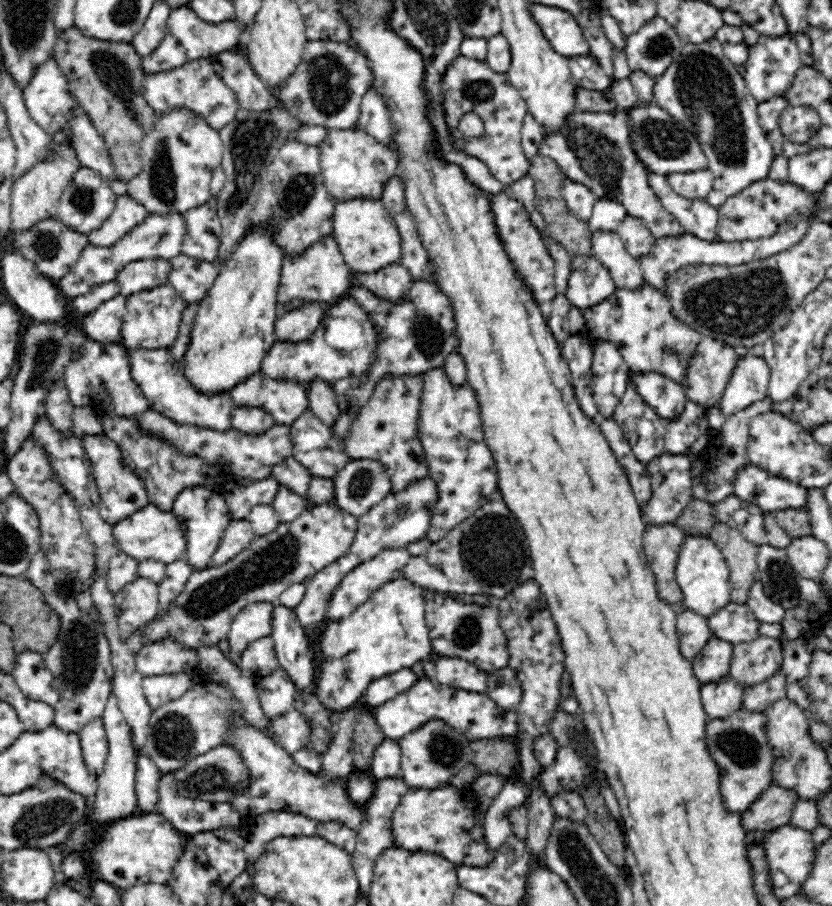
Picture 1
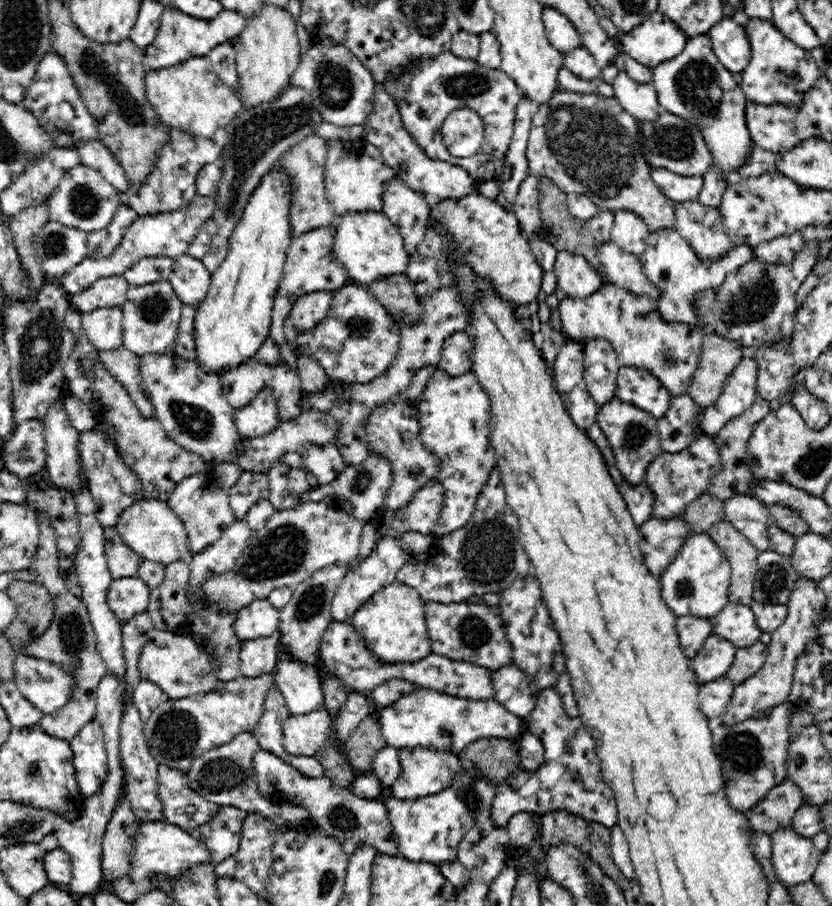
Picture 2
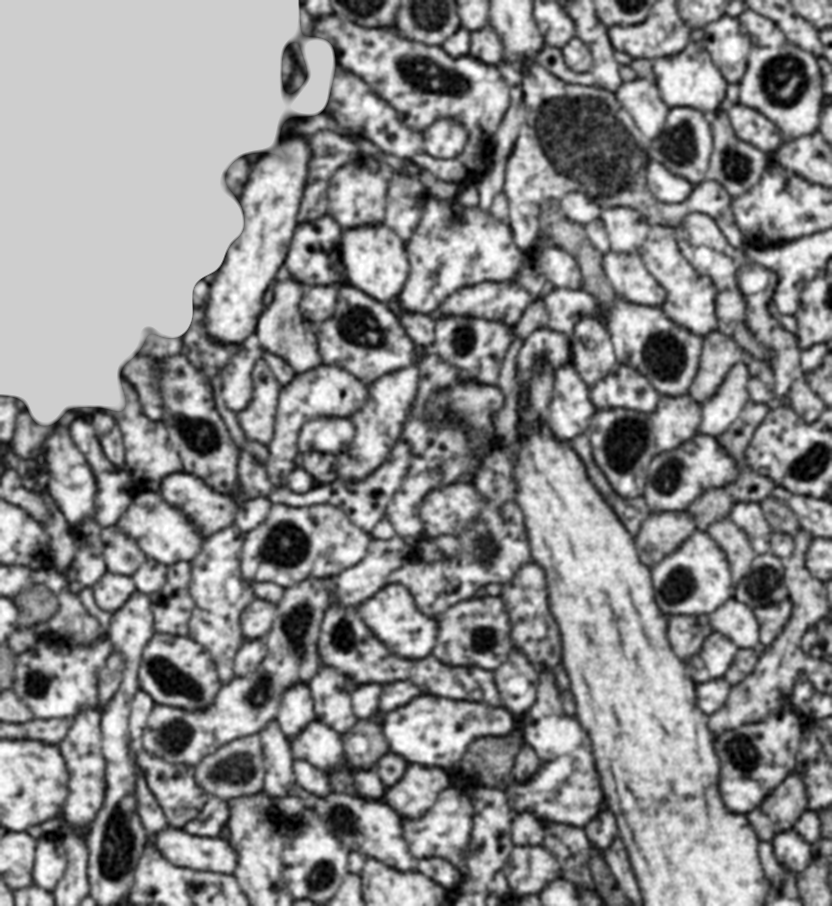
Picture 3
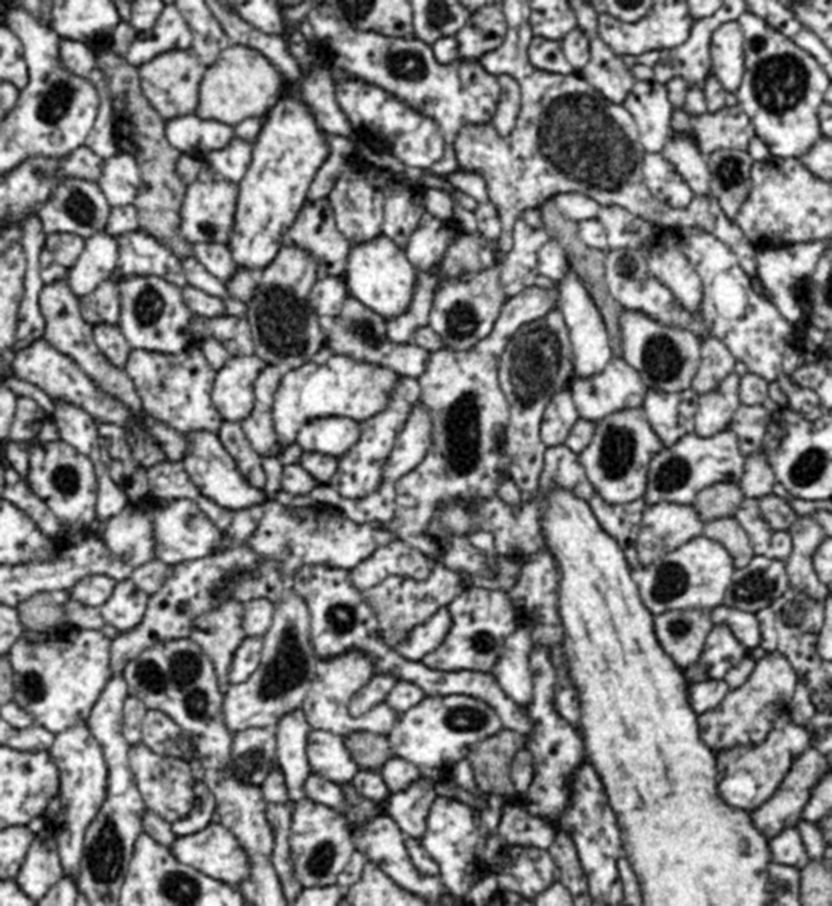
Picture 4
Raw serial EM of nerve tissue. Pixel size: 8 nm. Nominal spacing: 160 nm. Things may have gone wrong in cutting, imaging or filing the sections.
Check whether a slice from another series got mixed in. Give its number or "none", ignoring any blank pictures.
none

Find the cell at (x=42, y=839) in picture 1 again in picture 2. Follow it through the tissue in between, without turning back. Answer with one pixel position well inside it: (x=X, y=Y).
(x=3, y=823)

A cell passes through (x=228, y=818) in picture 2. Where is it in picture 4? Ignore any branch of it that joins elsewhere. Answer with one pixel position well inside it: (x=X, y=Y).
(x=201, y=815)

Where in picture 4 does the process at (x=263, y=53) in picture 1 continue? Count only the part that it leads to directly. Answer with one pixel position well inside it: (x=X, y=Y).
(x=242, y=85)

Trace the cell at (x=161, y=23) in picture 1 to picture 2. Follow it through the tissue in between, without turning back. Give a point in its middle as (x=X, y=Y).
(x=144, y=31)

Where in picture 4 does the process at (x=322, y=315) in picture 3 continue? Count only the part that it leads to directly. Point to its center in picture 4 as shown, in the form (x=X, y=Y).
(x=329, y=295)

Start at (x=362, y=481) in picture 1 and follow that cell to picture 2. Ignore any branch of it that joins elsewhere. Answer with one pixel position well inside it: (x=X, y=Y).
(x=361, y=491)

